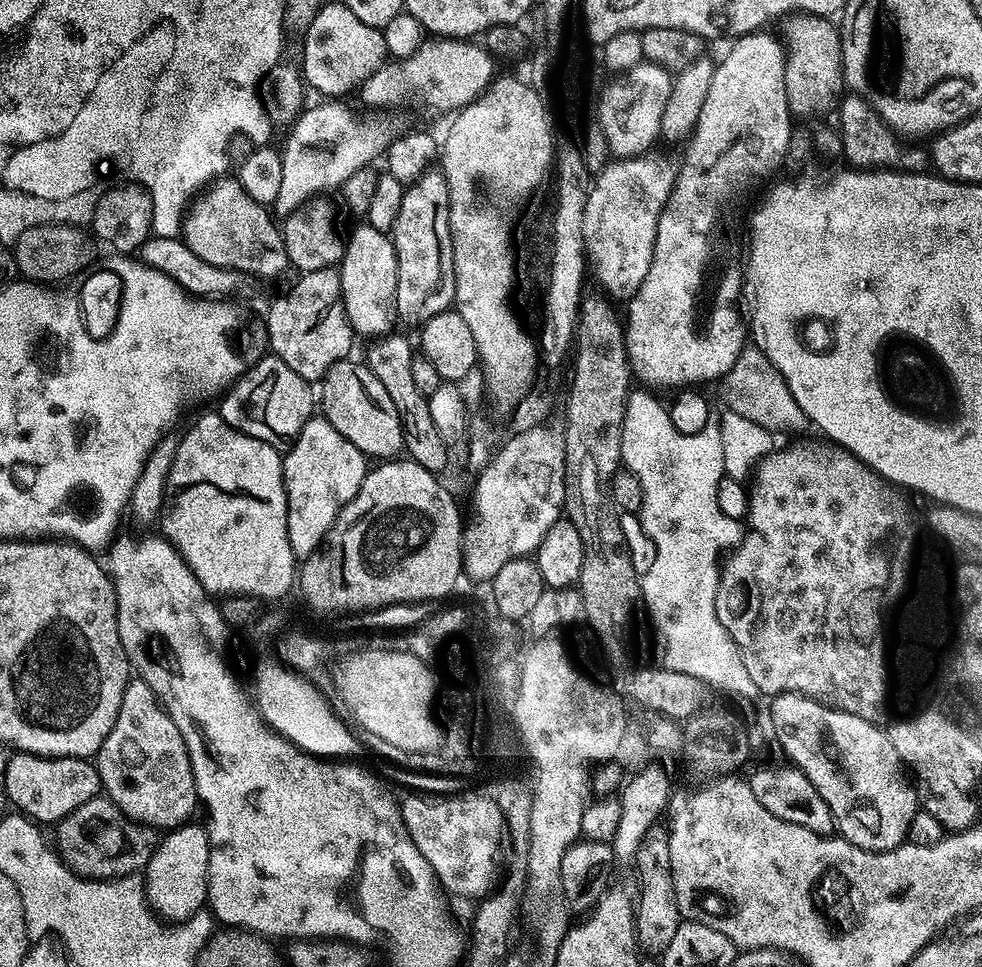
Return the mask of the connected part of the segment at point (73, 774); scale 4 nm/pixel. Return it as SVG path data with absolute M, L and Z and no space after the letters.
M19 750L11 754L13 756L9 758L2 777L7 803L30 820L44 826L55 825L78 810L82 802L90 802L90 798L101 795L100 775L91 759L83 756L39 756Z

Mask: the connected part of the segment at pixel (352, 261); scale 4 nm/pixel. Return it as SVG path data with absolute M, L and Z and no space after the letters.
M360 222L352 232L352 237L347 237L344 245L344 259L338 265L338 271L342 278L342 294L344 295L344 309L348 315L348 321L352 323L353 333L360 332L367 338L375 338L389 333L392 323L397 323L396 295L398 294L398 258L396 248L392 245L391 235L378 230L373 224Z

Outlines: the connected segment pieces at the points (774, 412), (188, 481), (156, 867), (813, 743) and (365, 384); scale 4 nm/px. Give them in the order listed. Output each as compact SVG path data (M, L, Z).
M745 345L740 352L737 362L724 378L726 390L725 407L740 416L764 427L771 432L778 430L804 430L810 426L810 421L805 412L794 401L786 386L785 379L778 373L777 368L769 362L769 358L757 345Z
M212 410L198 417L189 426L188 433L179 437L170 466L166 500L162 513L163 535L180 551L181 558L209 594L220 598L250 596L267 602L286 595L294 588L298 580L298 561L290 550L286 530L288 503L284 489L284 465L277 445L234 430L234 426L222 419L219 411Z
M185 822L171 829L159 841L153 856L142 871L148 902L166 918L187 918L201 911L208 903L208 859L210 842L203 823Z
M783 692L781 696L771 697L770 704L772 728L776 731L781 750L792 759L789 761L795 767L803 770L806 778L810 778L814 790L818 790L822 802L826 802L830 810L835 831L854 846L871 852L894 850L899 844L905 843L908 826L918 810L918 792L910 783L898 750L894 750L894 742L890 742L887 731L883 727L879 728L879 723L802 692Z
M355 358L339 360L324 375L324 409L322 415L328 420L342 438L354 442L358 450L365 457L373 458L380 462L387 462L399 457L404 449L404 431L402 422L398 418L398 410L394 406L394 398L386 394L382 382L374 378L367 363L360 364Z

